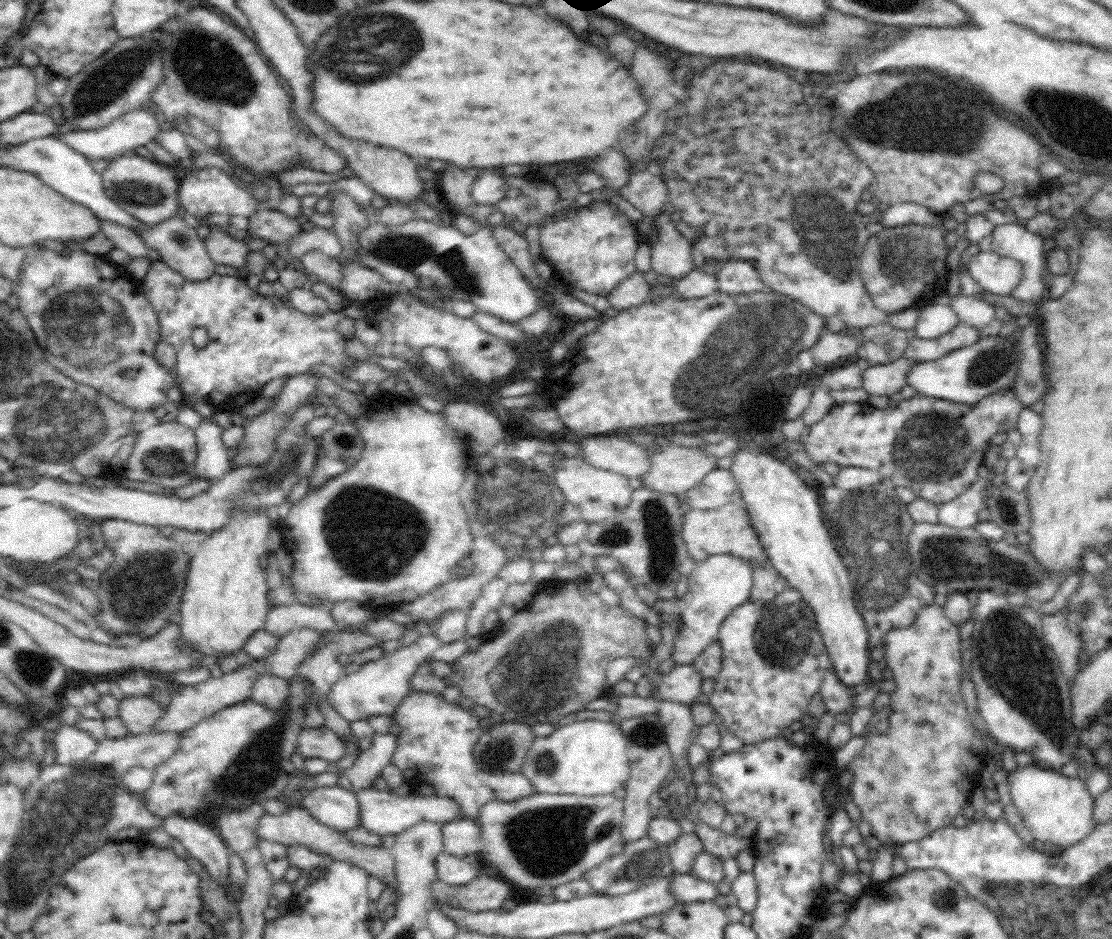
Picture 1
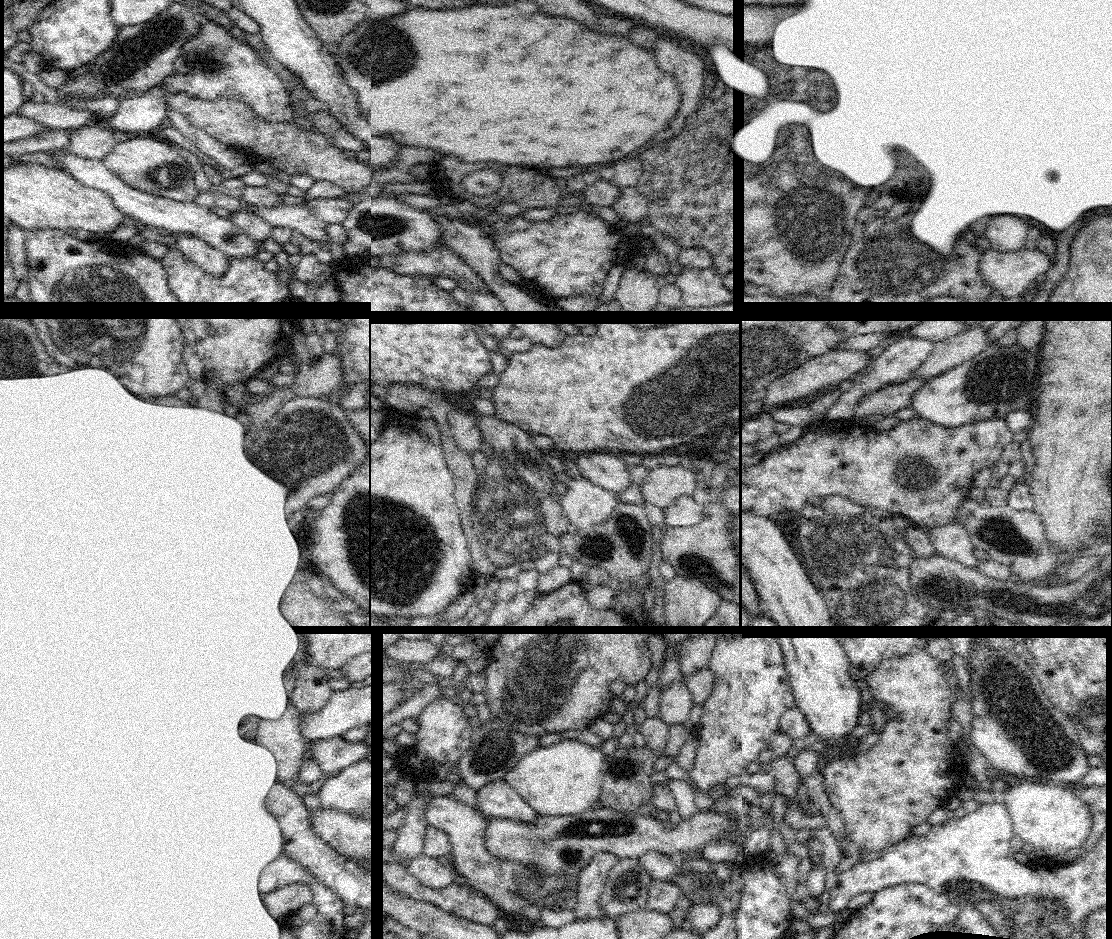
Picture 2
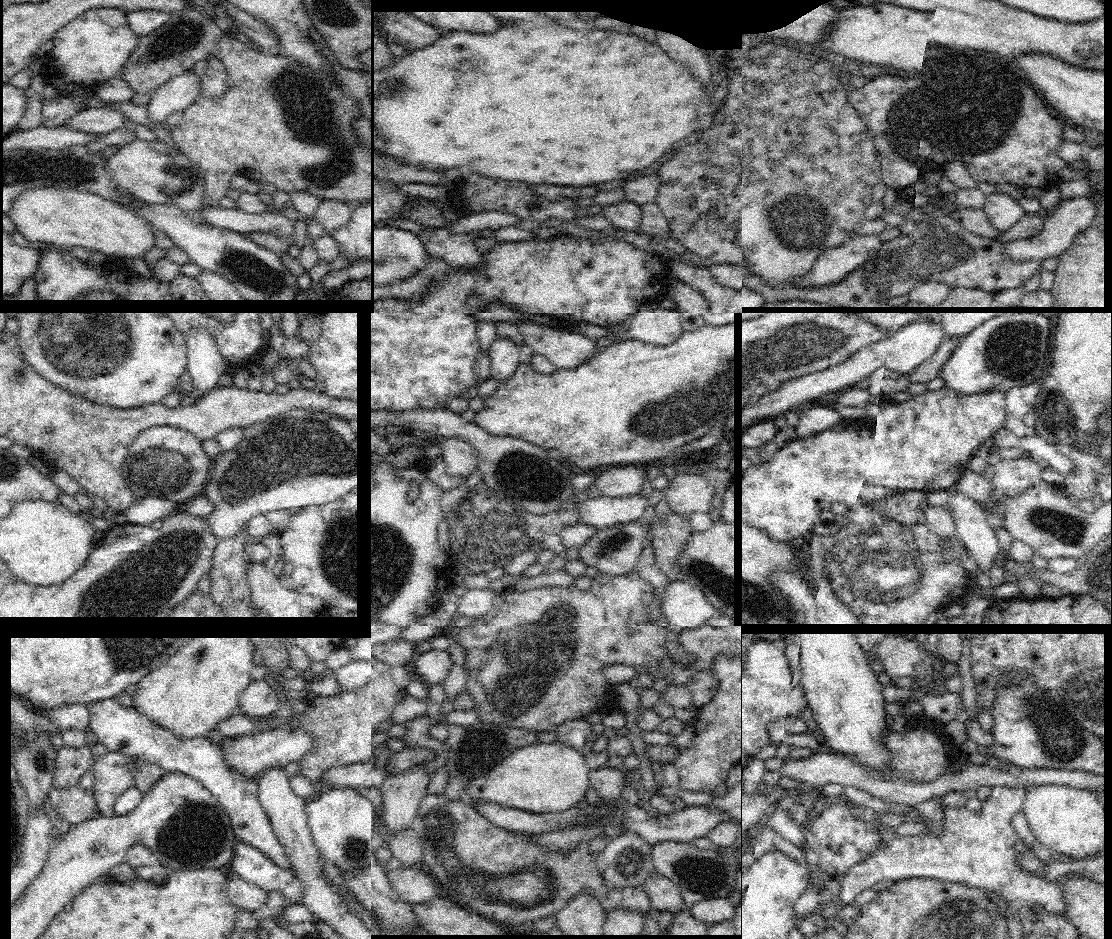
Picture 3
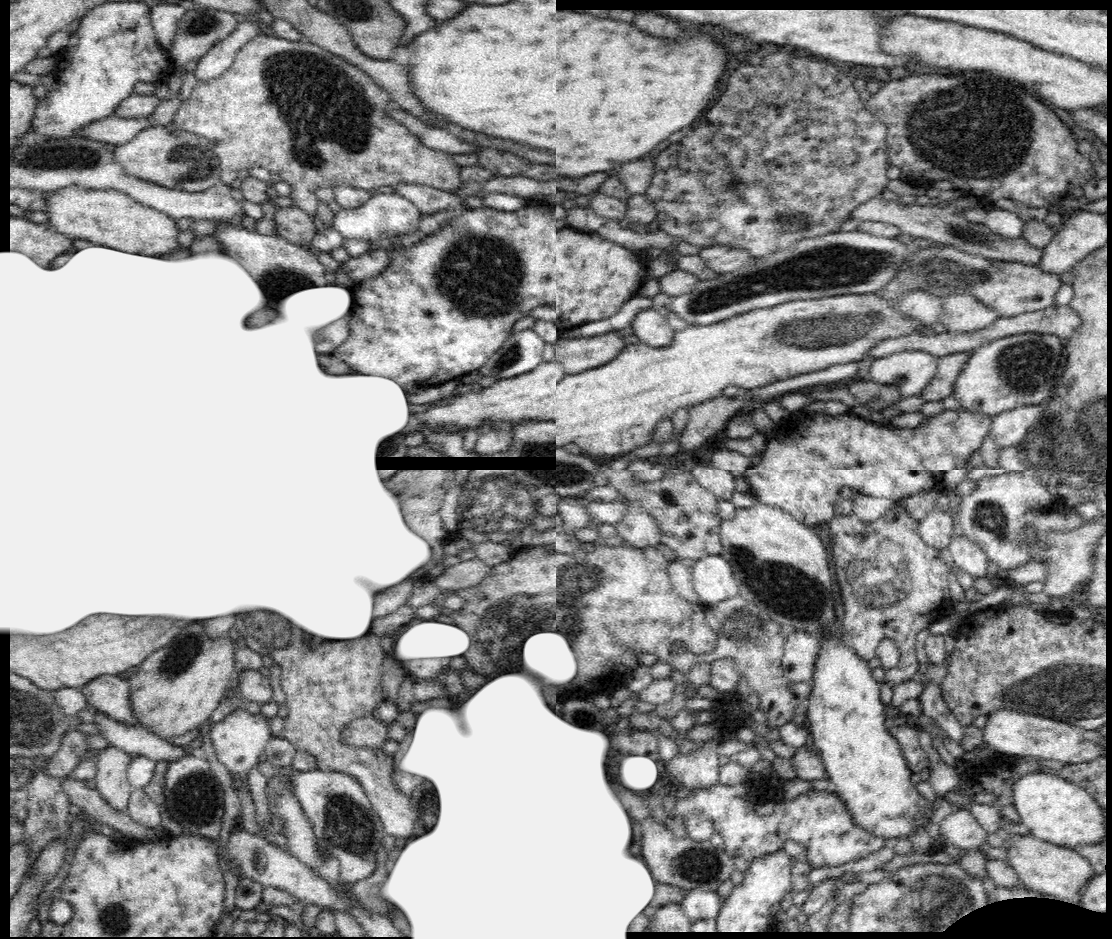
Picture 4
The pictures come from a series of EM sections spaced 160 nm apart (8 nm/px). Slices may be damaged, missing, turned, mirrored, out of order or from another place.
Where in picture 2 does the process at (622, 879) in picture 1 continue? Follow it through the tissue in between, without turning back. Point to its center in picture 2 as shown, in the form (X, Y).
(626, 890)

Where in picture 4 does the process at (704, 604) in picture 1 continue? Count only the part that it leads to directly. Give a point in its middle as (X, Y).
(714, 579)

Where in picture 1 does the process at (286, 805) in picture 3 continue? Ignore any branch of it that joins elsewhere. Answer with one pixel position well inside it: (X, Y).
(270, 692)

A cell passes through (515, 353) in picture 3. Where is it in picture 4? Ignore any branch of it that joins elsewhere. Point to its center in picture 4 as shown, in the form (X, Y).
(522, 353)

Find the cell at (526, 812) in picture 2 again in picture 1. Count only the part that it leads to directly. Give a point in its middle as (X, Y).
(434, 755)

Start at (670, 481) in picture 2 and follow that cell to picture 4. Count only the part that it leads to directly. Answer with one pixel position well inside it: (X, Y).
(709, 474)

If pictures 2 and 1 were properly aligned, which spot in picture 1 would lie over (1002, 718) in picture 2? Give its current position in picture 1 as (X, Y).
(1016, 699)

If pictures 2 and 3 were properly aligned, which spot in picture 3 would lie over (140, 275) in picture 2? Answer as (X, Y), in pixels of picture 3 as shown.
(142, 291)

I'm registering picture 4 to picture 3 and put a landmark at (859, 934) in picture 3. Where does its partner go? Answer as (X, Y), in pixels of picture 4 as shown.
(838, 923)

